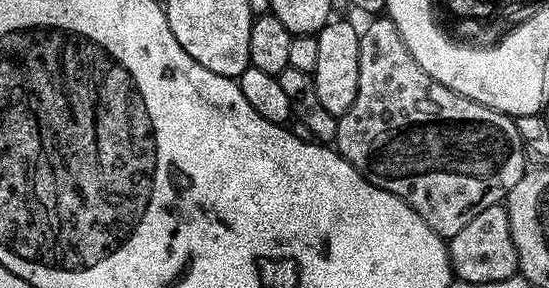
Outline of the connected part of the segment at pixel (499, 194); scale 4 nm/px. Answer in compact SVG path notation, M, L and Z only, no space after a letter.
M387 17L373 19L376 20L368 28L360 31L358 93L351 109L336 120L335 150L371 183L406 201L406 205L413 207L430 229L451 237L466 229L482 209L490 209L507 200L526 170L526 142L519 135L513 116L462 97L434 81L434 77L414 61L410 49L406 49L398 25Z

